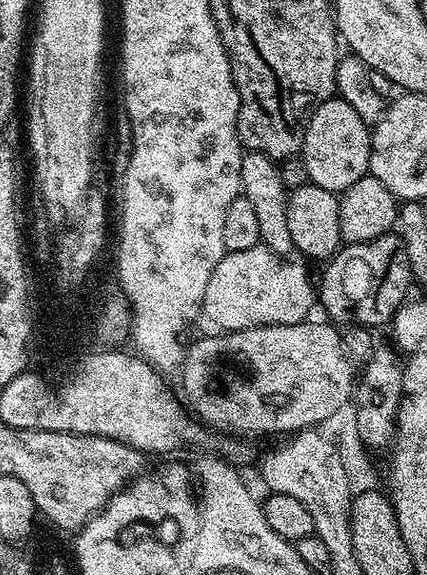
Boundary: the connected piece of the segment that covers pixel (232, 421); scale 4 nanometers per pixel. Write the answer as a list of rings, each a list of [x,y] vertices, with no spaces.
[[[314,320],[297,321],[294,325],[261,325],[251,329],[218,331],[213,334],[215,337],[202,337],[191,349],[189,346],[180,366],[181,396],[189,412],[203,426],[243,439],[264,433],[293,435],[321,426],[321,421],[336,416],[345,405],[347,408],[356,384],[356,369],[350,366],[346,345],[337,333],[339,330],[329,320]]]

